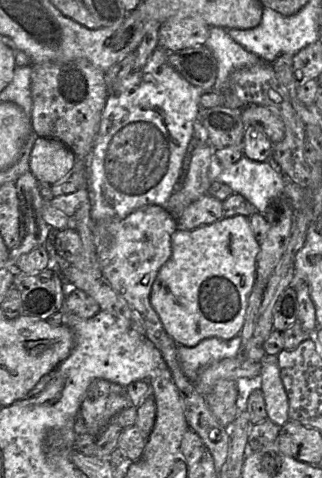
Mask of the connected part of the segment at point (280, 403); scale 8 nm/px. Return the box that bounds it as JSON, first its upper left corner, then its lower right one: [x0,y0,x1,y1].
[260,358,288,426]

